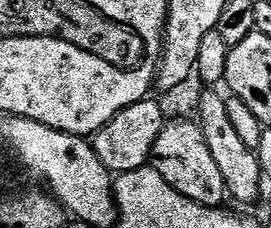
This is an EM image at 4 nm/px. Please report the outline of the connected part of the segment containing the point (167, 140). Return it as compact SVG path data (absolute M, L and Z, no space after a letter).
M177 119L174 123L173 120L166 122L159 133L159 141L155 141L151 166L163 177L163 181L167 181L167 185L201 207L217 209L224 204L221 202L226 202L223 173L219 173L211 157L211 149L207 149L207 141L203 141L201 126L196 121L189 120L188 123L185 119Z

